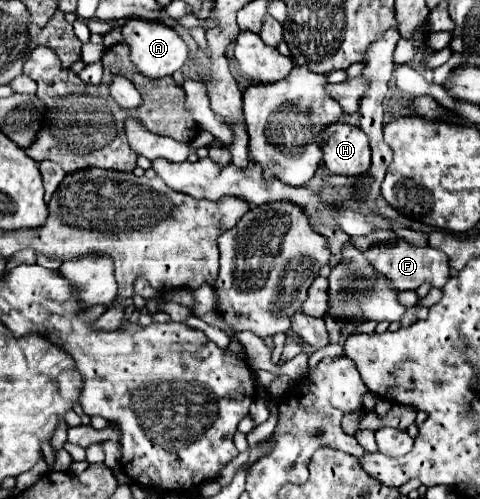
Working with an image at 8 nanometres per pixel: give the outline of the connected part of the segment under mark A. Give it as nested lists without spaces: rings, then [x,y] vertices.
[[[141,18],[127,20],[121,28],[121,34],[125,38],[125,44],[129,44],[131,48],[133,64],[137,66],[139,72],[143,72],[143,76],[149,76],[151,80],[171,76],[187,60],[187,54],[189,54],[187,44],[173,28],[169,28],[163,22],[151,22],[151,20],[141,20]]]

